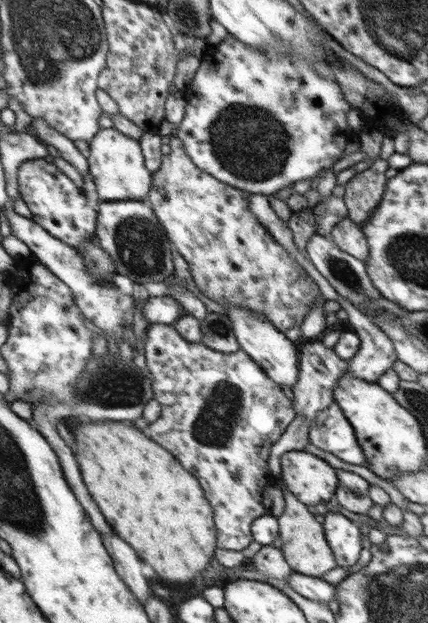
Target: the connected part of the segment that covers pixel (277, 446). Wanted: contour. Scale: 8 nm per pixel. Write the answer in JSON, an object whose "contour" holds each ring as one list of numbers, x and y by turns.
{"contour":[[295,414,294,420,286,427,280,439,270,448,268,466,273,477,279,477,282,472,281,458,292,450,306,451,309,440,309,423,302,414]]}

